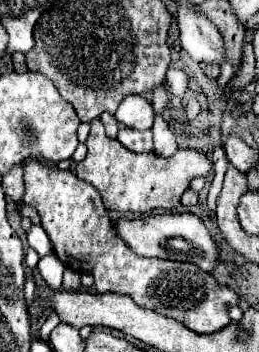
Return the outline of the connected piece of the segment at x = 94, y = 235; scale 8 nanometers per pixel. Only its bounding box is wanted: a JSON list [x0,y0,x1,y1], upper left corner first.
[23,160,239,334]

